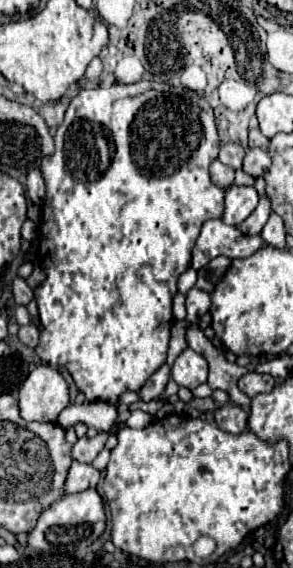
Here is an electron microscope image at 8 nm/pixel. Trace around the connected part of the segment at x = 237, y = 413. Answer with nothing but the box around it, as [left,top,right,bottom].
[214,404,248,434]

